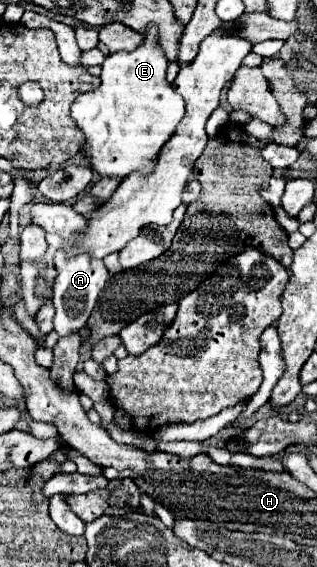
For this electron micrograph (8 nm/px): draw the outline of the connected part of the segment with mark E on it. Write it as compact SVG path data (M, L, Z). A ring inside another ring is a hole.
M149 23L143 35L143 43L131 53L113 53L103 63L101 85L91 93L83 93L71 105L71 117L75 119L77 127L85 133L85 153L89 155L89 165L103 177L127 177L131 171L145 171L153 169L159 149L163 143L173 135L177 123L185 115L183 97L175 93L173 85L167 81L167 57L163 47L159 45L159 33L155 23Z

